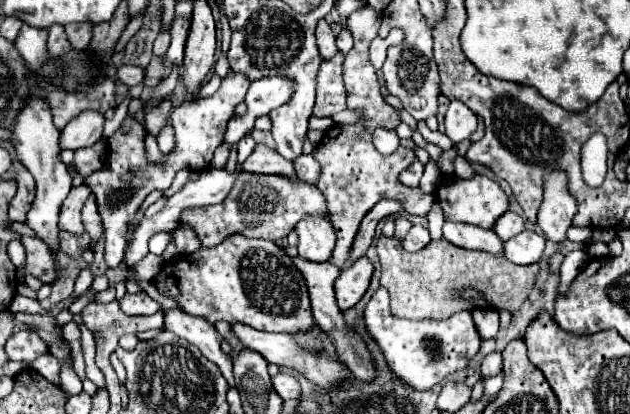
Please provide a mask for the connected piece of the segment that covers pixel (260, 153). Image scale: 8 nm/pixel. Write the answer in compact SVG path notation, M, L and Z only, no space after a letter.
M256 145L252 155L246 159L246 163L242 163L242 169L250 173L276 173L286 177L296 175L292 161L282 159L282 155L278 155L278 151L270 149L268 145Z

